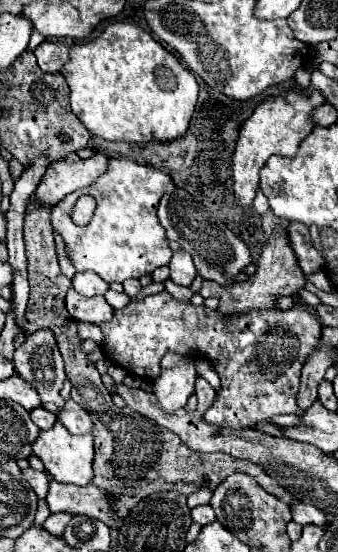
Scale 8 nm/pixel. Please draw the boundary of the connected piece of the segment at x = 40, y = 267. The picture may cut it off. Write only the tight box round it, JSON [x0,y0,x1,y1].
[17,194,293,518]

